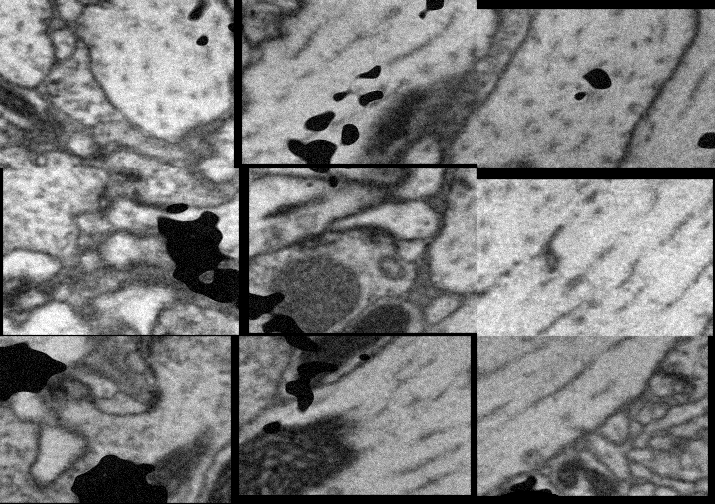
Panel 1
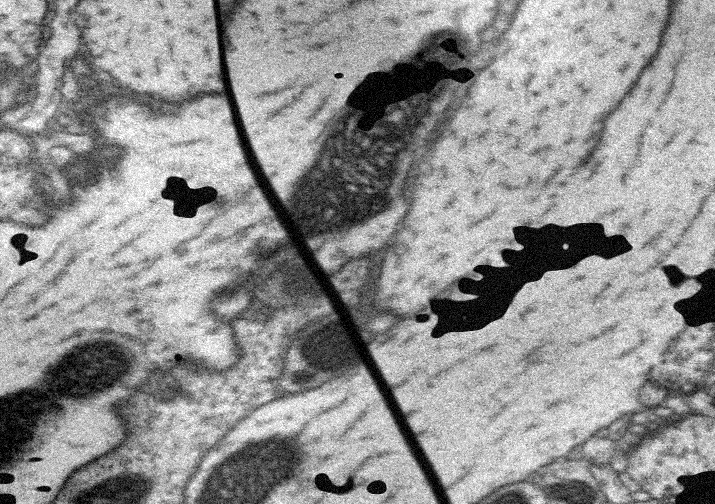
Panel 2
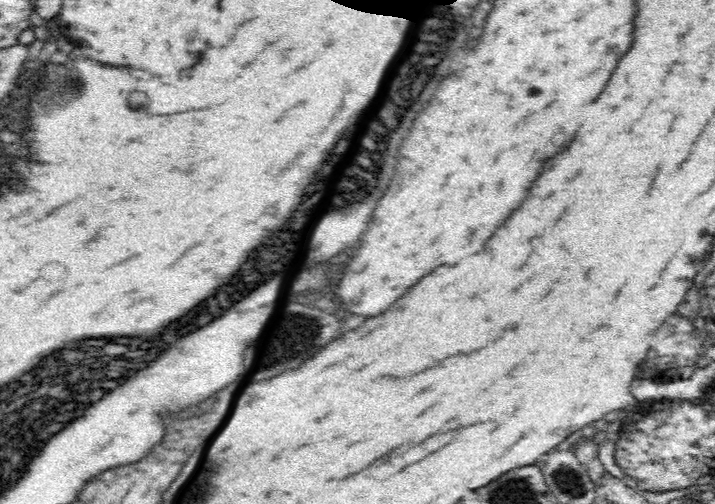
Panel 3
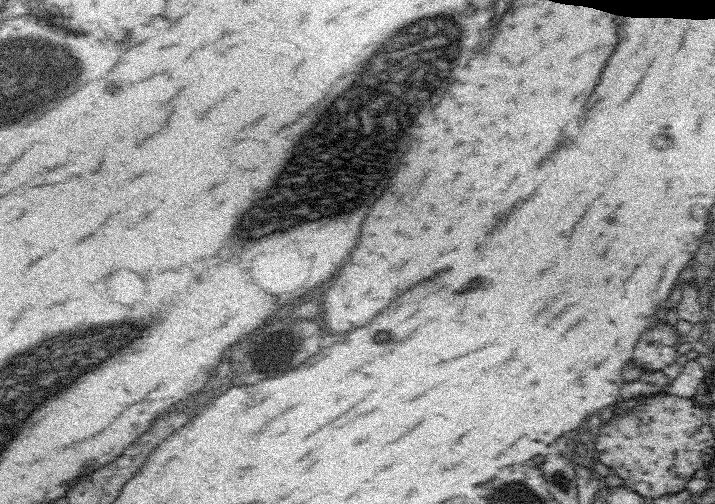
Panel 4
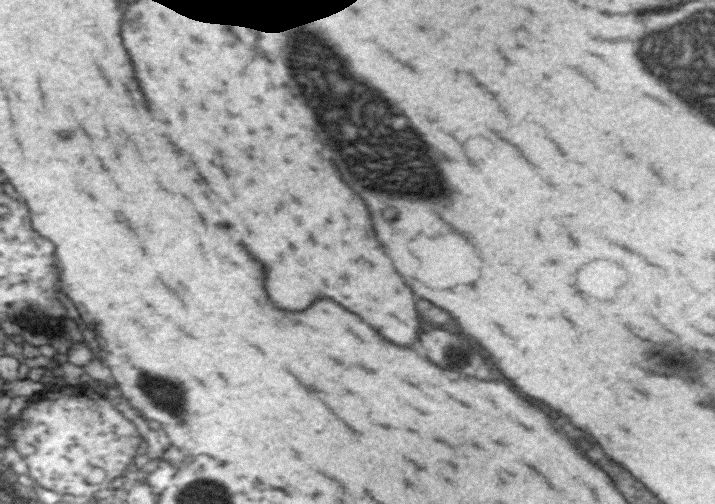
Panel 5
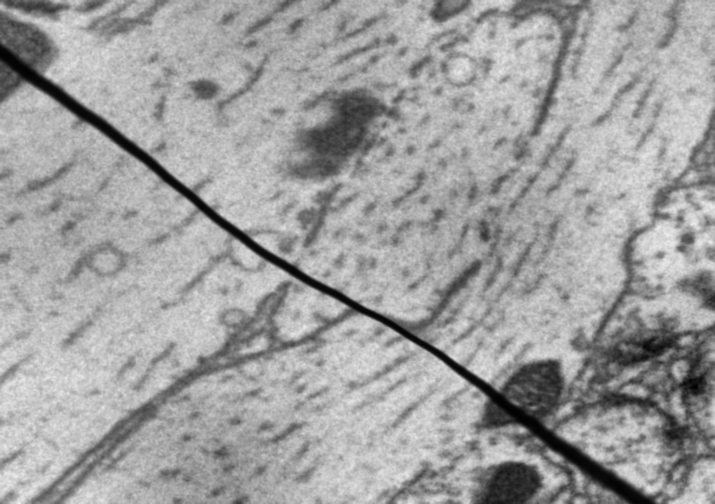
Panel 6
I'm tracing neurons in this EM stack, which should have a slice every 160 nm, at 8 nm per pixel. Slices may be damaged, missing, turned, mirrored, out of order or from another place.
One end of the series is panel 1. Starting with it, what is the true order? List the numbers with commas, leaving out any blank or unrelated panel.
1, 2, 3, 4, 5, 6

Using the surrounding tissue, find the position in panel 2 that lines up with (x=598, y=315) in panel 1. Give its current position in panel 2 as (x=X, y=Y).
(x=594, y=308)

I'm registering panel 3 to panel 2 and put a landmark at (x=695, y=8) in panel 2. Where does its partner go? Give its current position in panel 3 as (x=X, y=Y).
(x=691, y=4)

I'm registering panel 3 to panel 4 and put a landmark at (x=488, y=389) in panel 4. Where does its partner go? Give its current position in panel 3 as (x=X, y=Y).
(x=482, y=386)

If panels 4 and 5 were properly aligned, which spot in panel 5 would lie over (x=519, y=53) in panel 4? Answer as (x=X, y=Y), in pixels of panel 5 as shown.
(x=195, y=53)

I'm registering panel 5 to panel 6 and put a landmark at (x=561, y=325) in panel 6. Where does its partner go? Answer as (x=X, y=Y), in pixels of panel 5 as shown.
(x=146, y=316)

